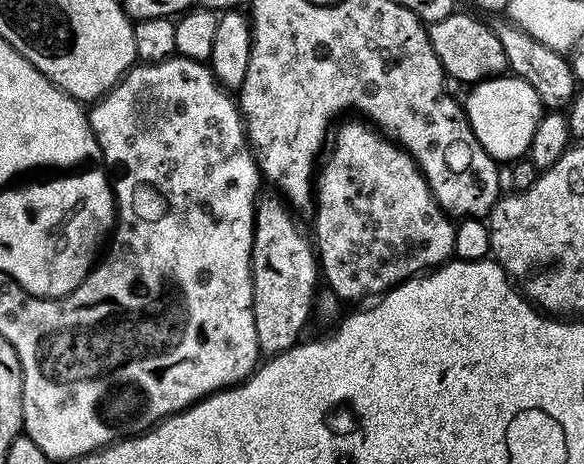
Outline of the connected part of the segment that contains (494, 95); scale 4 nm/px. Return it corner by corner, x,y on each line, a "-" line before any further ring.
514,75
489,77
472,84
470,89
471,94
465,100
465,112
481,147
485,147
487,154
494,157
496,162
520,160
530,150
533,131
537,131
537,123
545,112
537,92
529,87
529,83
525,83
525,79

